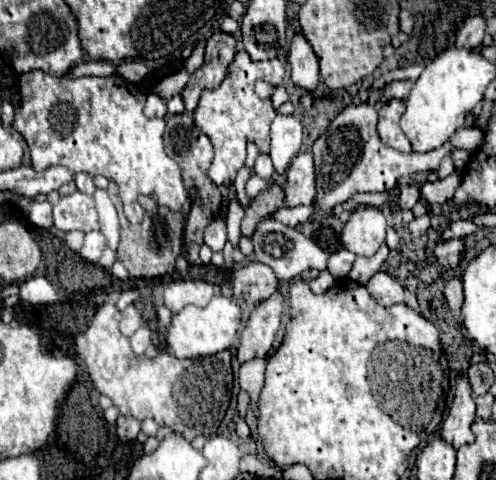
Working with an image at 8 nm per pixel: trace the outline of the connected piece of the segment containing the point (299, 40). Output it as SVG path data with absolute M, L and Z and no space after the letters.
M296 34L288 52L288 62L292 68L292 82L306 92L314 92L320 84L318 58L302 34Z

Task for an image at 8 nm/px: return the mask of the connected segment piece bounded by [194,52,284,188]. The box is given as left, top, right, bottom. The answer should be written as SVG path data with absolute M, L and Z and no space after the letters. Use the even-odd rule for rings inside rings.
M238 52L232 66L228 68L226 80L216 90L204 90L198 108L194 112L196 126L210 138L214 146L214 160L208 170L210 180L216 186L230 186L238 174L238 170L244 166L246 158L246 142L254 142L258 146L260 154L270 152L270 124L276 116L276 110L272 102L260 100L254 94L254 82L264 78L264 74L274 74L274 80L284 78L284 64L278 58L254 62L246 52Z

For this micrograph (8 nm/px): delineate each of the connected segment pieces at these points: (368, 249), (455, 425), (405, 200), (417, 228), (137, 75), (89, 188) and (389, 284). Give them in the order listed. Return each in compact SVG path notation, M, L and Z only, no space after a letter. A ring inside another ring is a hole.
M358 206L342 230L342 244L358 256L374 256L386 242L386 218L378 208Z
M458 378L450 414L442 422L442 430L440 430L442 440L446 444L450 444L454 450L458 450L464 444L474 442L474 434L472 434L470 426L474 422L476 404L470 398L470 394L472 394L472 390L470 390L470 384L466 382L466 378Z
M416 184L410 186L402 186L400 190L400 208L404 210L412 210L412 206L420 200L420 188Z
M426 214L426 216L420 216L420 218L414 218L414 220L408 224L408 228L410 228L412 236L424 236L426 230L430 228L430 218L428 218L428 214Z
M126 60L126 62L118 64L118 74L120 74L122 78L126 78L128 82L138 84L138 82L142 82L142 80L144 80L144 76L148 74L148 68L146 68L142 62Z
M78 174L74 180L76 180L76 186L78 186L80 192L84 192L84 194L94 194L96 186L94 186L90 174Z
M376 272L368 280L366 288L368 288L372 298L380 306L394 306L394 304L402 304L404 302L404 288L402 288L402 284L396 278L388 276L386 272Z

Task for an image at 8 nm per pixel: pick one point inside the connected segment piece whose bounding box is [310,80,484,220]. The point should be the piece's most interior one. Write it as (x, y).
(350, 158)

